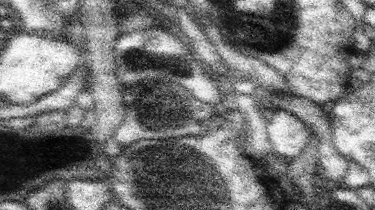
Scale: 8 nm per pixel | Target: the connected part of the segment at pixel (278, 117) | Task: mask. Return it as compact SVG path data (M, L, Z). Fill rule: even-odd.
M276 109L267 125L275 153L290 163L310 142L310 123L285 109Z

